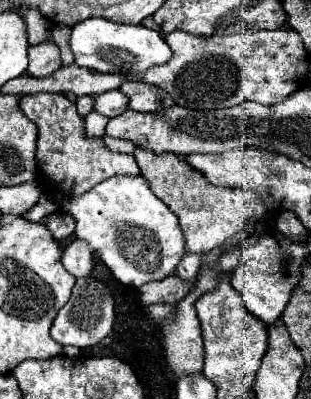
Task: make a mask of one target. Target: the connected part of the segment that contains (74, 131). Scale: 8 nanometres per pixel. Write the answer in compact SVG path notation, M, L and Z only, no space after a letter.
M32 94L22 96L20 110L38 126L38 174L44 190L58 200L84 194L94 184L114 174L140 174L140 168L130 154L110 152L102 138L86 138L84 118L76 112L76 104L62 94Z

